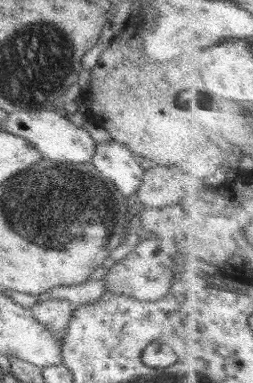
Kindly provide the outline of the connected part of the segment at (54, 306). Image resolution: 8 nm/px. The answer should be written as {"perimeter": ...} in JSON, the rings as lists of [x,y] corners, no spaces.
{"perimeter":[[[49,298],[35,303],[31,308],[31,314],[39,324],[43,324],[52,336],[61,339],[65,331],[69,329],[69,321],[72,315],[72,305],[67,300]]]}

